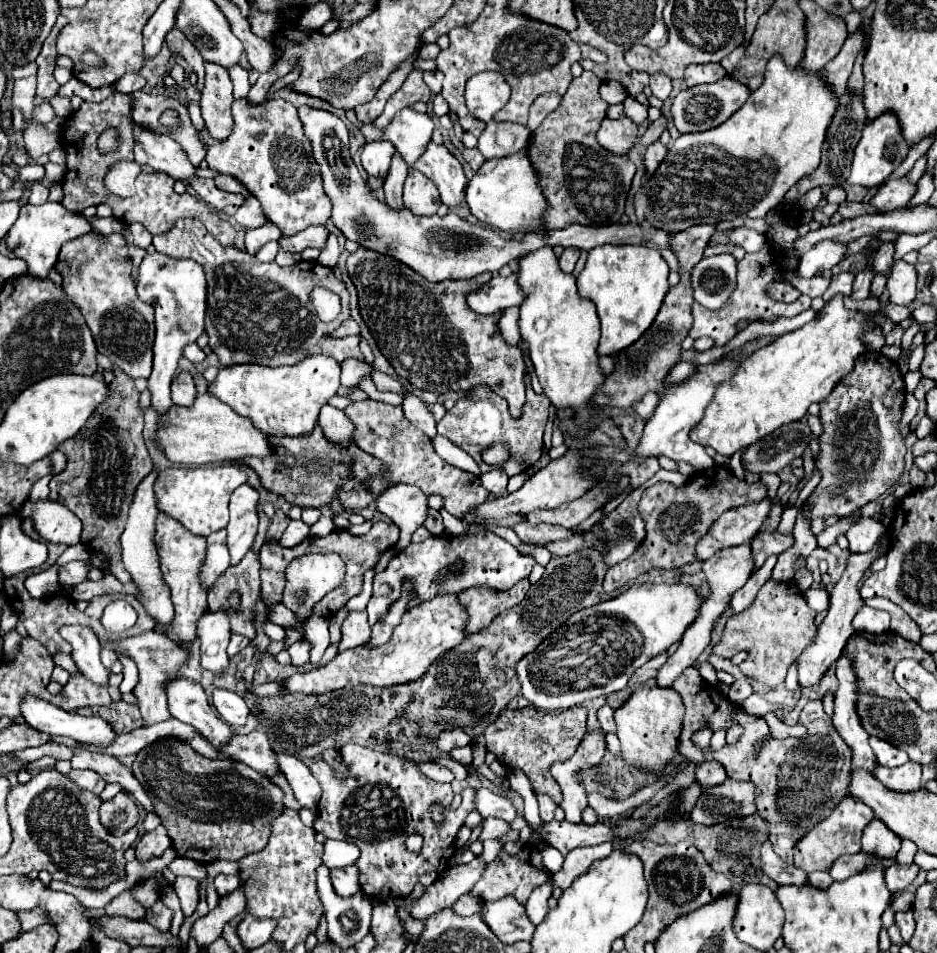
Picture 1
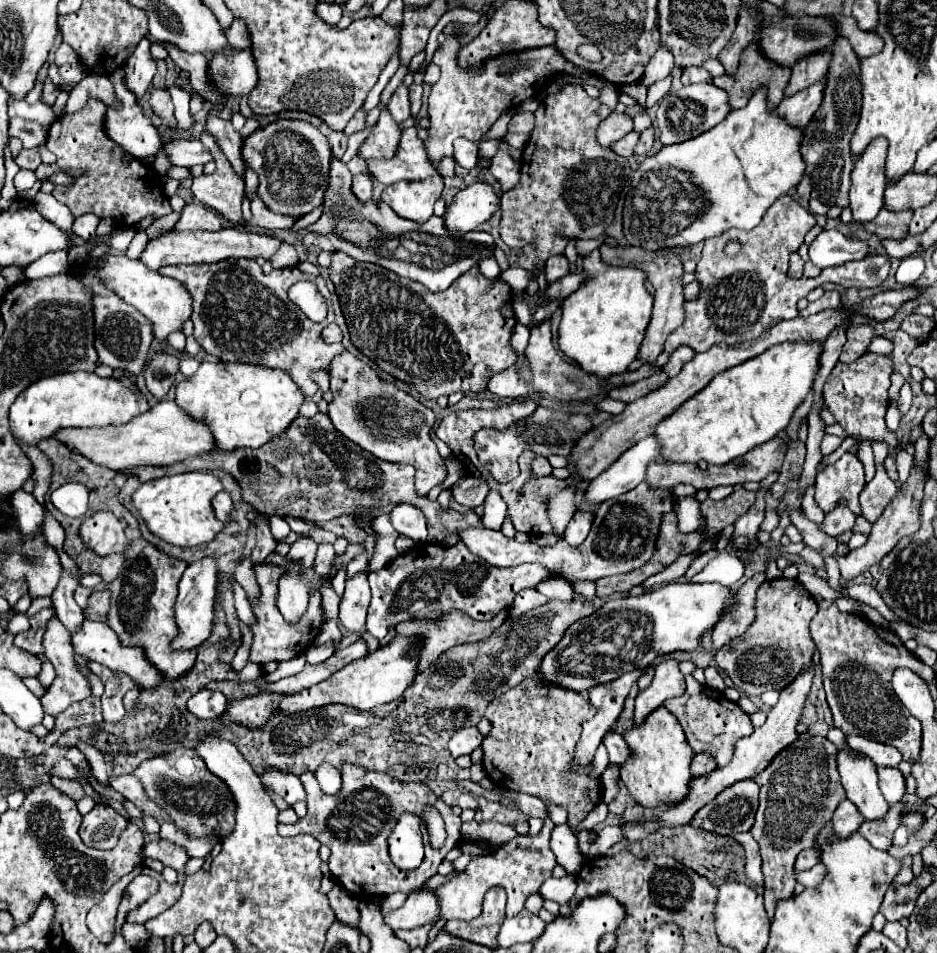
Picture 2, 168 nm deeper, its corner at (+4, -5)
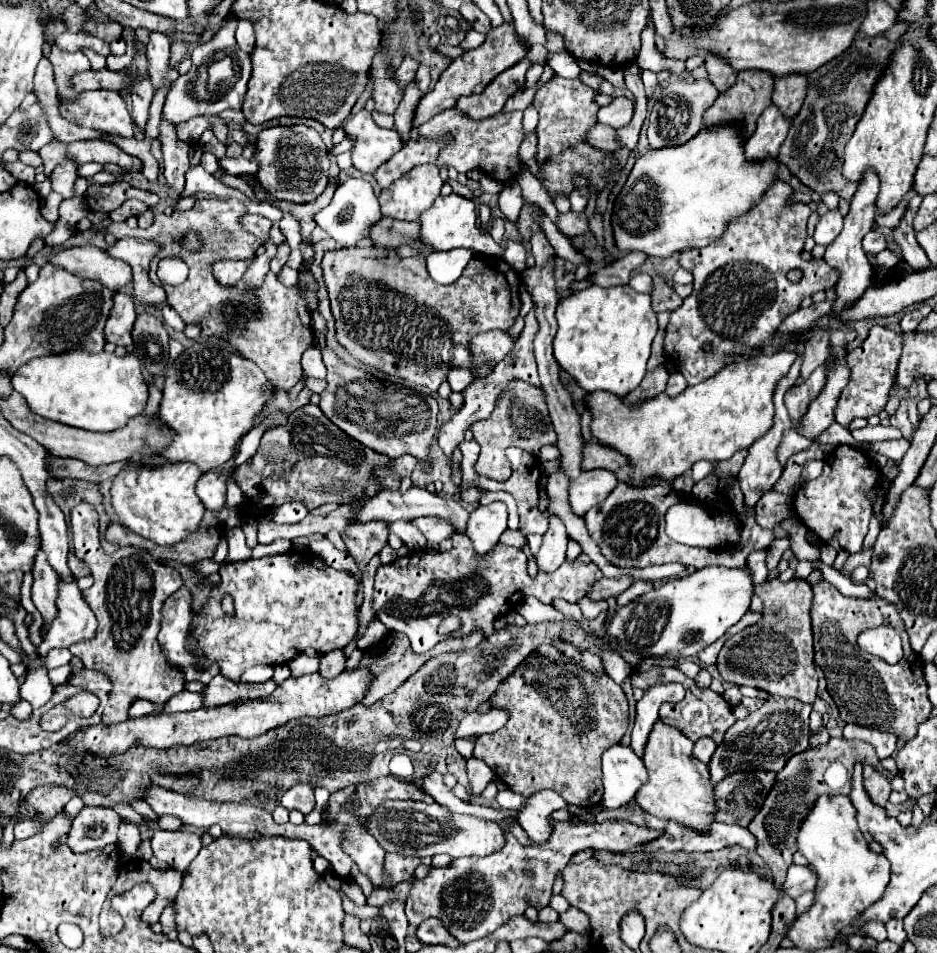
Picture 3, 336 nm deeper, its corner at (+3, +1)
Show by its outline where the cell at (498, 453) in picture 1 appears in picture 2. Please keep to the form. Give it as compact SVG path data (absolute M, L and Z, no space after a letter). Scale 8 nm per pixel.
M537 406L537 410L531 416L517 420L509 430L495 430L495 428L477 430L477 434L473 436L473 442L475 442L475 450L477 450L477 458L479 458L481 466L487 468L489 474L499 484L507 484L519 476L517 458L523 450L529 448L535 454L545 456L545 458L551 454L569 456L569 452L575 446L575 442L579 440L579 436L585 434L585 430L589 430L589 428L591 428L591 420L583 414L569 414L569 412L559 412L559 410L551 410L545 406Z

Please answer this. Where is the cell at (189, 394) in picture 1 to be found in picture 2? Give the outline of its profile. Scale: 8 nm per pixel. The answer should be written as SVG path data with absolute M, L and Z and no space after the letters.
M157 352L145 366L143 375L146 386L158 400L162 400L175 384L177 364L179 364L177 356L167 352Z

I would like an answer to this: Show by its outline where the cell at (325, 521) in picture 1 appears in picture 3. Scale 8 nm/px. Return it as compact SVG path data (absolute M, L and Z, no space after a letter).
M316 652L314 658L304 658L304 656L296 656L292 662L290 662L290 670L292 670L292 676L302 676L302 674L312 674L318 670L320 666L320 660L322 660L322 652Z

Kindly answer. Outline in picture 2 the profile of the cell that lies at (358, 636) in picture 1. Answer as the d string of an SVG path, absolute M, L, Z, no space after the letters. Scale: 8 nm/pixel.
M359 572L345 580L345 594L339 606L339 620L351 632L365 632L365 614L371 600L367 572Z

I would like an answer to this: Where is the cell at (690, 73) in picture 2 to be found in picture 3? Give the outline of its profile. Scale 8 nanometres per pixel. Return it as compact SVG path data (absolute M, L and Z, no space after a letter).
M648 18L648 26L642 32L642 50L640 50L640 56L638 56L636 64L642 70L654 70L654 72L670 70L672 74L676 75L680 75L686 70L684 61L660 58L660 54L656 50L656 44L654 44L654 24L652 24L652 18Z

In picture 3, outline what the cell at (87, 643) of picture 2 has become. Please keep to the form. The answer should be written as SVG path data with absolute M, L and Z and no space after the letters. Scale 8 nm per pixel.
M60 582L60 594L58 594L58 618L54 620L52 628L48 630L46 638L38 647L38 653L45 656L48 650L56 644L72 644L81 640L92 640L94 630L98 628L94 612L84 602L80 588L74 584L62 584Z

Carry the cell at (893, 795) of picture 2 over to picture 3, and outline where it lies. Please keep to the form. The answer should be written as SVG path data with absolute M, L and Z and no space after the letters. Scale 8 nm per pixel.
M864 764L864 788L868 790L874 804L886 806L888 796L892 792L892 784L886 776L882 776L882 772L878 772L876 768L870 768L870 764Z

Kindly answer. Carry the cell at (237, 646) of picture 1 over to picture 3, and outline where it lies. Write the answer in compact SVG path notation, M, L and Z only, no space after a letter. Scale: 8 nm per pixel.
M92 504L72 508L70 528L74 536L74 552L90 570L94 584L82 592L90 610L98 618L96 638L70 646L70 652L90 670L104 672L112 682L112 692L102 714L104 724L118 724L128 718L128 708L134 700L146 698L154 704L164 704L170 696L184 690L186 680L178 668L166 664L166 656L158 644L158 628L162 626L162 604L182 586L180 572L172 566L158 564L150 552L134 546L124 546L116 554L104 554L100 544L100 516Z

